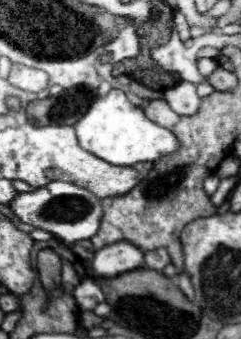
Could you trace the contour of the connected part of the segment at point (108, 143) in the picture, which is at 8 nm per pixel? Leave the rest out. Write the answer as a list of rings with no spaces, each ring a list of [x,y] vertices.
[[[110,89],[108,95],[98,97],[92,107],[74,125],[80,147],[112,165],[136,165],[140,161],[158,161],[178,149],[178,139],[172,131],[150,121],[144,111],[132,105],[124,91]]]

